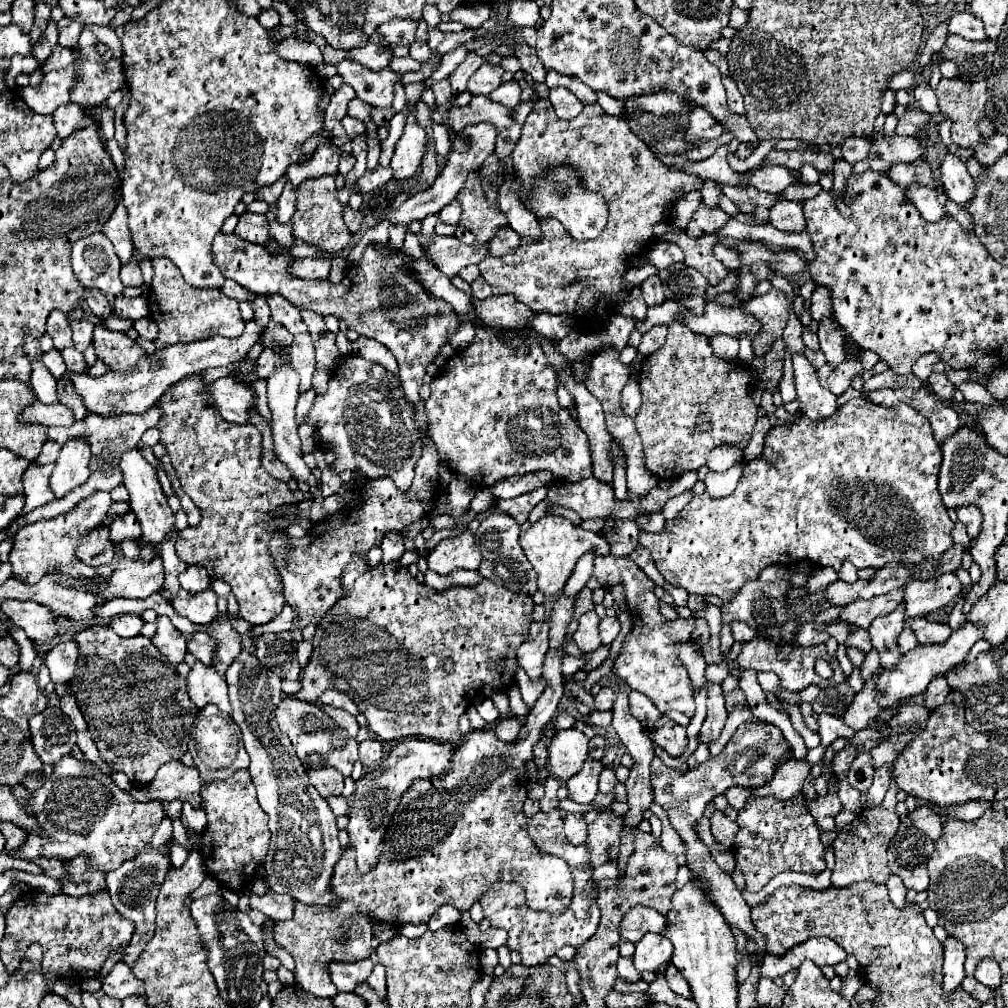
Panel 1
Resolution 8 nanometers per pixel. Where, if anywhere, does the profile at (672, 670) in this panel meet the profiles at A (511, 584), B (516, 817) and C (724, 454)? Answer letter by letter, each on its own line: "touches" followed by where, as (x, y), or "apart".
A: apart
B: touches (592, 566)
C: apart

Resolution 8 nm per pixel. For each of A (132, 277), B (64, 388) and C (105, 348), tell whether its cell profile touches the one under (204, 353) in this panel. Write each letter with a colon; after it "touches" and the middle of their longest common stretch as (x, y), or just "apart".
A: apart
B: touches (76, 393)
C: touches (132, 368)

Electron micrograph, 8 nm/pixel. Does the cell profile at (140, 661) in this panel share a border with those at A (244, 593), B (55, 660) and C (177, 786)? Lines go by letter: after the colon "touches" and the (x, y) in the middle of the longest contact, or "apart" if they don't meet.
A: apart
B: touches (79, 654)
C: touches (160, 766)

